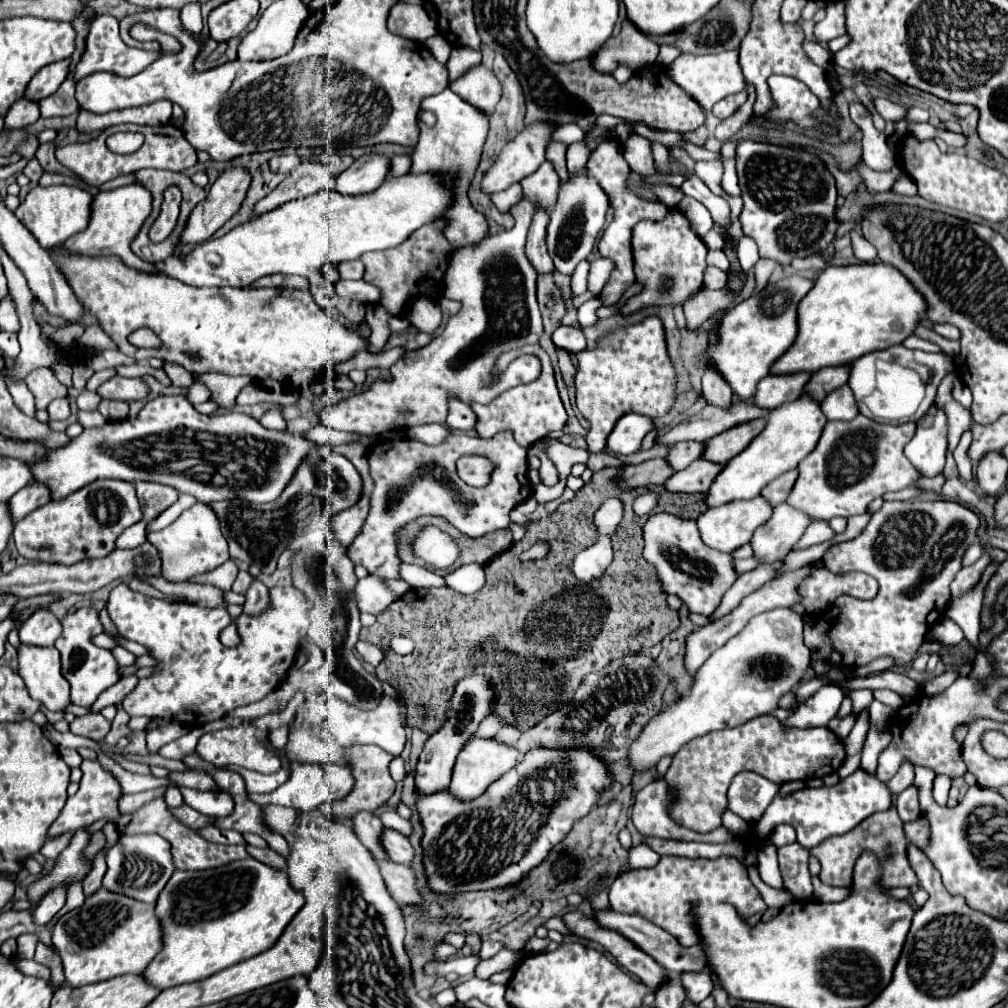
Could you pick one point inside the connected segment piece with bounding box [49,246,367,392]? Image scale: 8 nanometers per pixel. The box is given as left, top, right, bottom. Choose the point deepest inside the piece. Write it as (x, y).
(284, 340)

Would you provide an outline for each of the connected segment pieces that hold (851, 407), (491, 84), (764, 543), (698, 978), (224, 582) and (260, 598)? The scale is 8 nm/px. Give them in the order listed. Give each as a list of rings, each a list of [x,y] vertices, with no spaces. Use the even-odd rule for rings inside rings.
[[[841,386],[827,394],[827,398],[821,404],[825,416],[829,420],[853,420],[859,414],[855,396],[849,386]]]
[[[483,64],[469,68],[457,80],[453,80],[449,84],[449,88],[455,94],[463,96],[463,100],[467,100],[469,104],[479,106],[489,114],[495,110],[495,106],[501,98],[501,84],[499,84],[497,76]]]
[[[787,502],[775,506],[775,512],[771,520],[767,520],[767,526],[759,526],[753,534],[751,544],[755,558],[763,564],[783,560],[805,534],[809,524],[811,518],[803,510],[797,510]]]
[[[683,972],[681,974],[681,984],[687,992],[687,1000],[693,1004],[699,1004],[701,1000],[705,1000],[711,990],[713,990],[713,980],[709,976],[709,972]]]
[[[227,560],[219,568],[207,572],[203,576],[197,576],[191,582],[207,582],[207,584],[215,584],[215,586],[219,586],[223,590],[231,590],[231,586],[233,586],[233,582],[237,578],[237,572],[239,572],[239,566],[233,560]]]
[[[253,580],[251,588],[245,594],[243,612],[247,612],[247,616],[259,616],[269,608],[269,604],[271,604],[269,588],[261,580]]]

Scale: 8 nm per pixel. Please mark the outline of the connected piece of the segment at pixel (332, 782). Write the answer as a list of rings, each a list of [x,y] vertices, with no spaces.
[[[289,764],[289,770],[291,770],[291,776],[289,776],[289,780],[283,786],[279,786],[271,794],[249,794],[249,800],[257,802],[257,804],[295,802],[295,804],[279,804],[279,806],[287,806],[287,808],[311,812],[319,804],[341,800],[353,788],[351,772],[345,766],[337,766],[337,764]]]

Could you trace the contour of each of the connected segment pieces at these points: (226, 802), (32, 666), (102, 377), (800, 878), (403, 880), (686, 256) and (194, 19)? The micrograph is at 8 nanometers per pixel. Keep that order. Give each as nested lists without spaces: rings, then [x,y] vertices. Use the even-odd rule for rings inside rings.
[[[181,788],[181,794],[187,806],[213,818],[229,816],[235,806],[233,798],[227,792],[201,792],[193,788]]]
[[[21,644],[21,650],[19,650],[19,676],[25,680],[29,696],[33,700],[39,700],[47,710],[65,712],[65,708],[71,704],[69,684],[61,676],[59,652],[55,648],[23,648],[23,644]]]
[[[107,368],[107,370],[95,372],[95,374],[89,378],[89,382],[87,382],[87,390],[89,390],[89,392],[97,392],[97,388],[99,388],[103,382],[107,382],[113,374],[115,374],[113,368]]]
[[[799,844],[779,848],[779,870],[783,876],[783,886],[793,894],[795,900],[805,900],[813,896],[807,860],[809,852],[805,848],[799,848]]]
[[[385,860],[383,864],[379,864],[379,868],[381,868],[381,876],[385,880],[389,894],[397,900],[399,906],[403,904],[421,906],[423,898],[421,898],[421,892],[417,890],[415,872],[409,866],[401,866],[391,860]]]
[[[669,208],[665,218],[655,222],[655,220],[641,220],[635,224],[633,228],[633,238],[631,238],[631,244],[633,244],[633,260],[635,260],[635,276],[637,280],[645,286],[641,294],[633,296],[623,312],[629,314],[629,312],[635,312],[643,306],[665,306],[665,304],[683,304],[691,294],[695,294],[701,286],[703,286],[703,270],[707,268],[707,262],[705,262],[705,256],[707,256],[707,246],[703,244],[703,240],[691,230],[691,224],[689,220],[683,216],[683,212],[679,208]]]
[[[197,4],[185,6],[185,8],[181,10],[179,18],[181,18],[181,24],[185,26],[185,30],[189,30],[189,32],[193,32],[193,34],[199,34],[199,32],[201,32],[203,22],[201,22],[201,10],[199,10]]]

